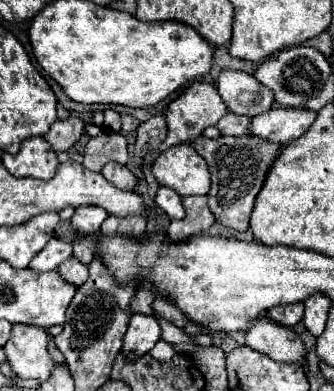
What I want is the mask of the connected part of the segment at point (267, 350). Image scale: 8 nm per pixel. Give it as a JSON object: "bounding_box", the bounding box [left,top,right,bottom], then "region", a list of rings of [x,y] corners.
{"bounding_box":[245,314,305,362],"region":[[[259,314],[253,326],[245,330],[245,346],[271,356],[277,362],[303,362],[305,346],[291,326],[273,322],[267,314]]]}

